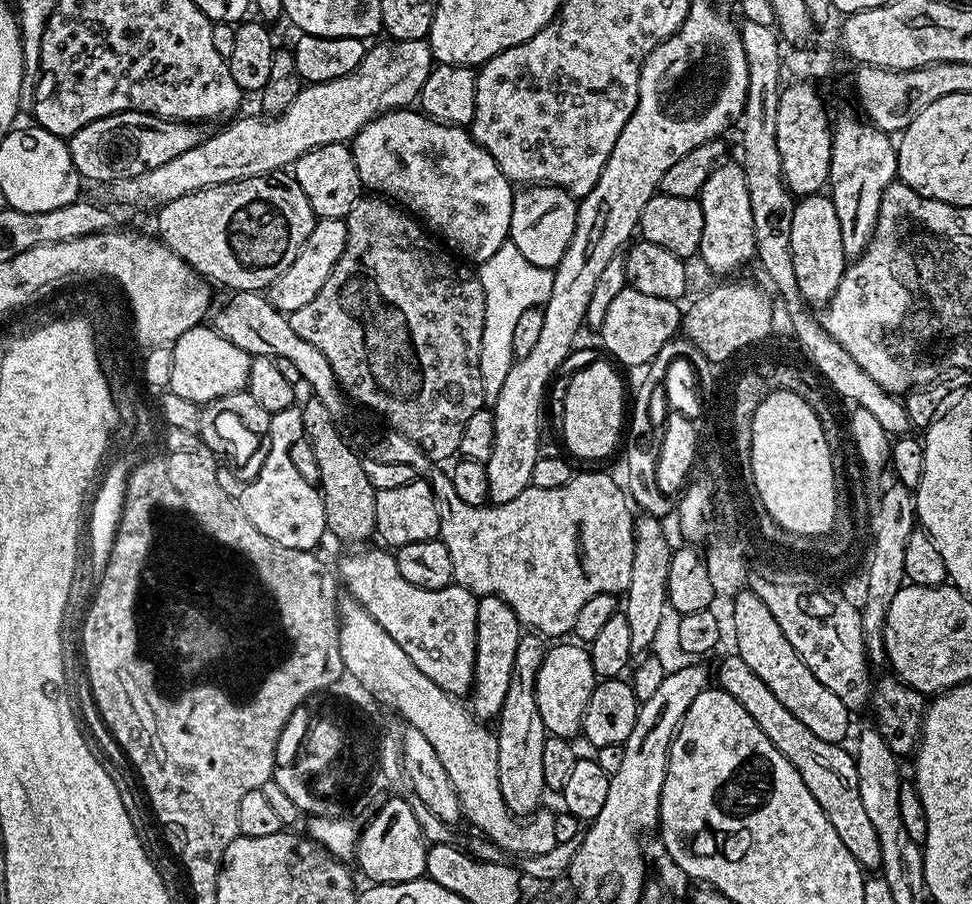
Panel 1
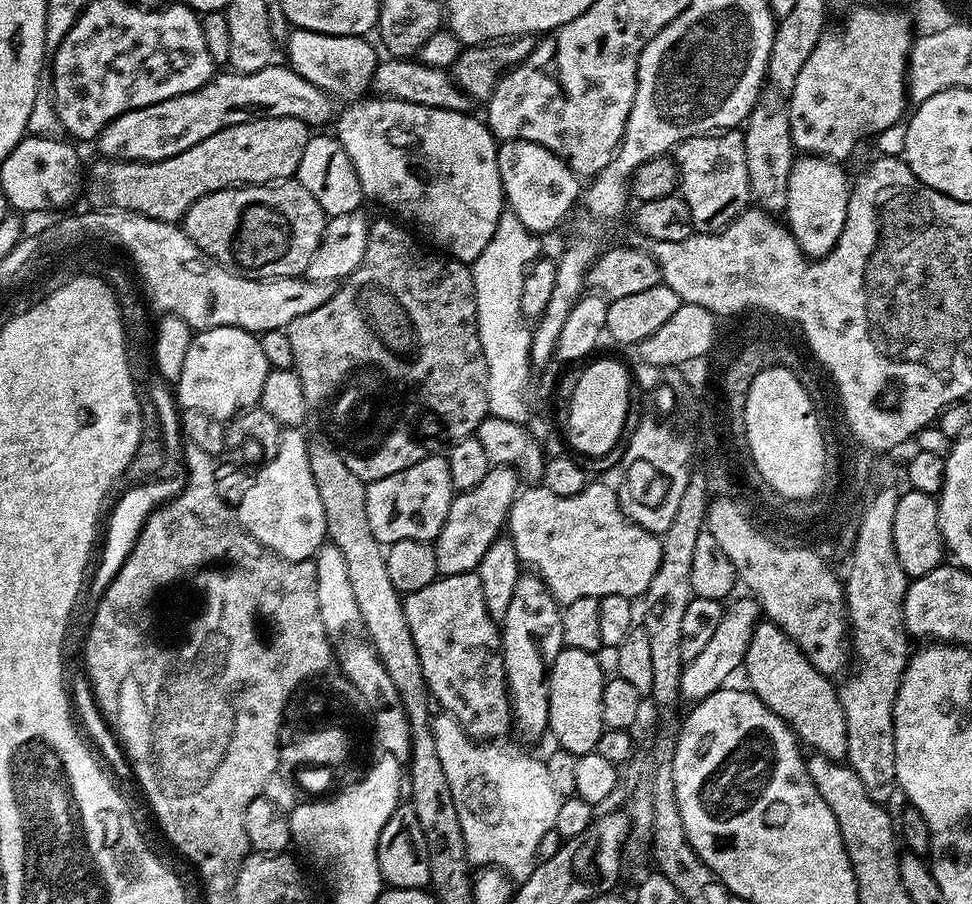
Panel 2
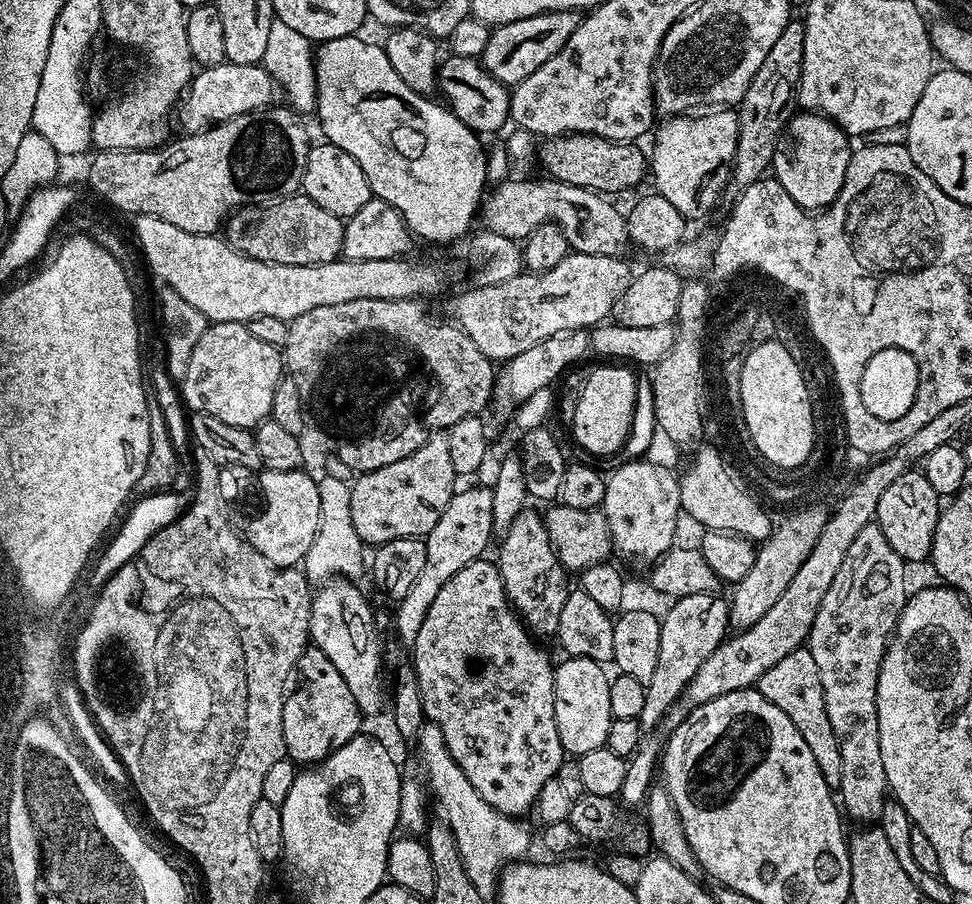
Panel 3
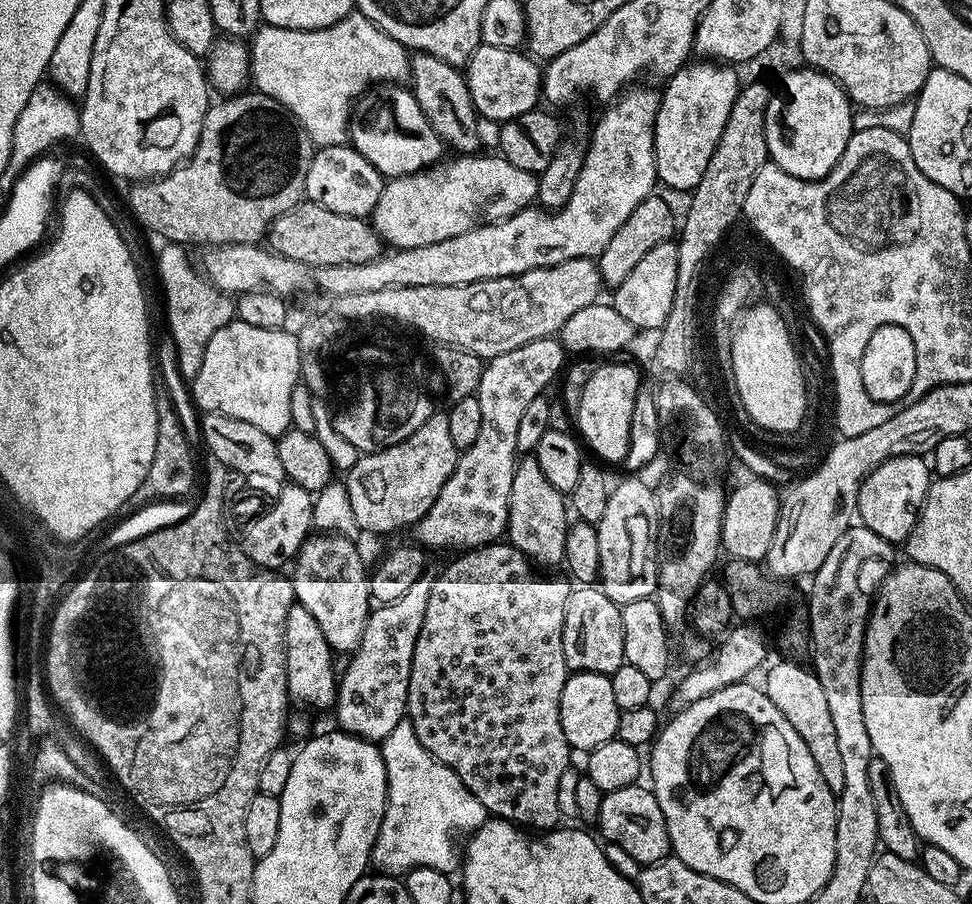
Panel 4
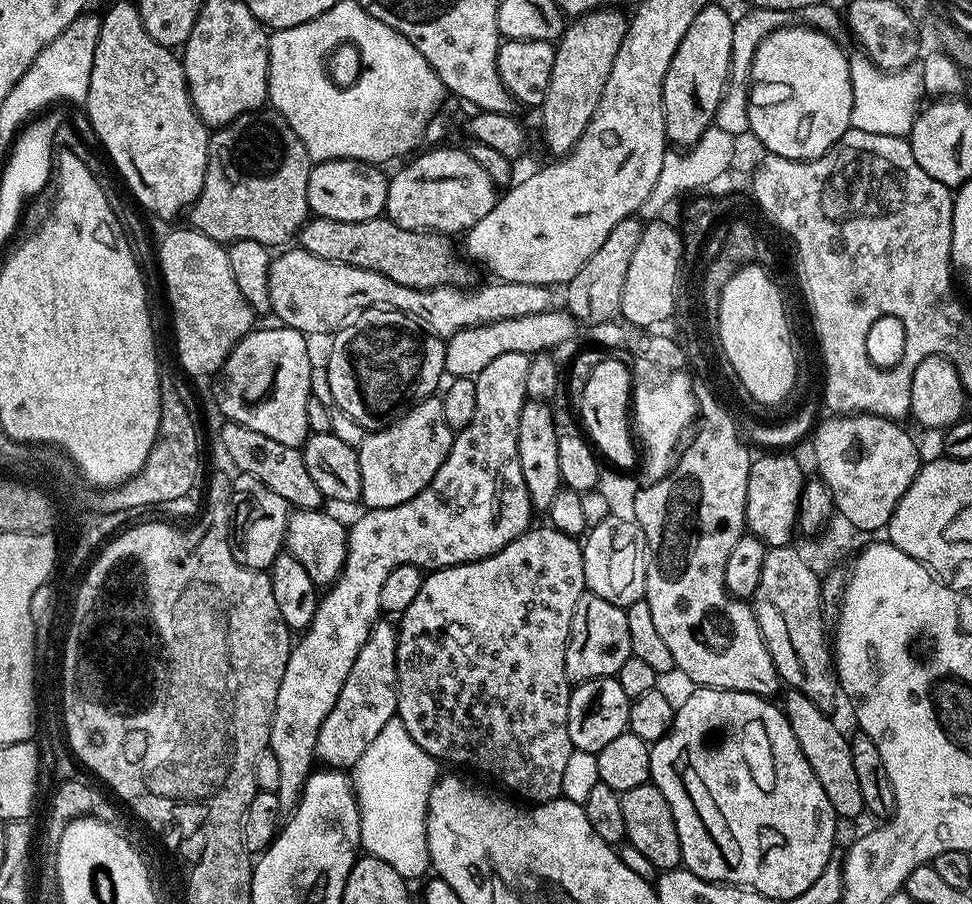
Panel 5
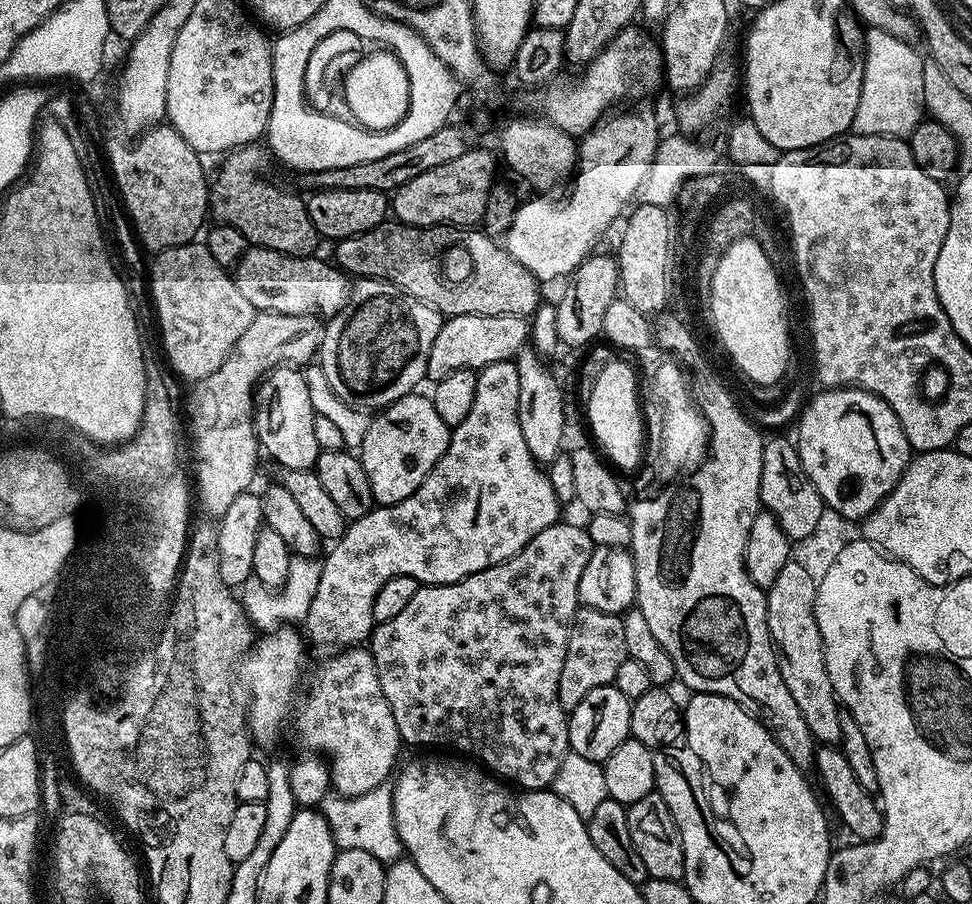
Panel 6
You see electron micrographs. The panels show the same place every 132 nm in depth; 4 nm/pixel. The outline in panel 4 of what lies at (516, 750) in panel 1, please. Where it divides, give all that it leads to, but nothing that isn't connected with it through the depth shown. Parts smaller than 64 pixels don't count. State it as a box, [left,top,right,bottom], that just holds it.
[507,454,570,570]

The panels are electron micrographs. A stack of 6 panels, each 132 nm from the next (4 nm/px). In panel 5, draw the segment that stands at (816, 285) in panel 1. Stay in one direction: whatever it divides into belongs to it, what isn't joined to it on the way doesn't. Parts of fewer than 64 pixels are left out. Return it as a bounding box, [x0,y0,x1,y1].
[749,26,852,160]

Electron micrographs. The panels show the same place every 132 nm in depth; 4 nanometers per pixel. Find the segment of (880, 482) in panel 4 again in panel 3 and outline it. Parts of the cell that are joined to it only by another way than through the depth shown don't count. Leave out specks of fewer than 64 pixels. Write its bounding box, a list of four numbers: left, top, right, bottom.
[875,470,942,562]

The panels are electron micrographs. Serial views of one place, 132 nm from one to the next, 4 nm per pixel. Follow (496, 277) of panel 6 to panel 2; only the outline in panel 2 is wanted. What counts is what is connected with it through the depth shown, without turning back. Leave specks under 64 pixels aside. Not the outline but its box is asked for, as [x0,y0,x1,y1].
[182,178,326,280]

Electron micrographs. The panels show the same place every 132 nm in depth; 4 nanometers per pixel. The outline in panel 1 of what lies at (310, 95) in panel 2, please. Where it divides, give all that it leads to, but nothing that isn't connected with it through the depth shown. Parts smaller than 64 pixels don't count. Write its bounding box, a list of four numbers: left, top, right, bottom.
[66,112,206,182]

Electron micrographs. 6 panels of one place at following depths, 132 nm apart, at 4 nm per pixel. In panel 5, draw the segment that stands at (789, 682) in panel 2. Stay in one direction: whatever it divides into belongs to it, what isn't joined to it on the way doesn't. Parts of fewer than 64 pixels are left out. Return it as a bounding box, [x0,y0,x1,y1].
[782,690,865,817]

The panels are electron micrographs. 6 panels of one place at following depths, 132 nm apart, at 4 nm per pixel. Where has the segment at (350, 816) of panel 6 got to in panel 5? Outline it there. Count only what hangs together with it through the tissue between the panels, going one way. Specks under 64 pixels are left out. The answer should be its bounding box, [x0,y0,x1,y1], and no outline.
[350,718,442,882]

